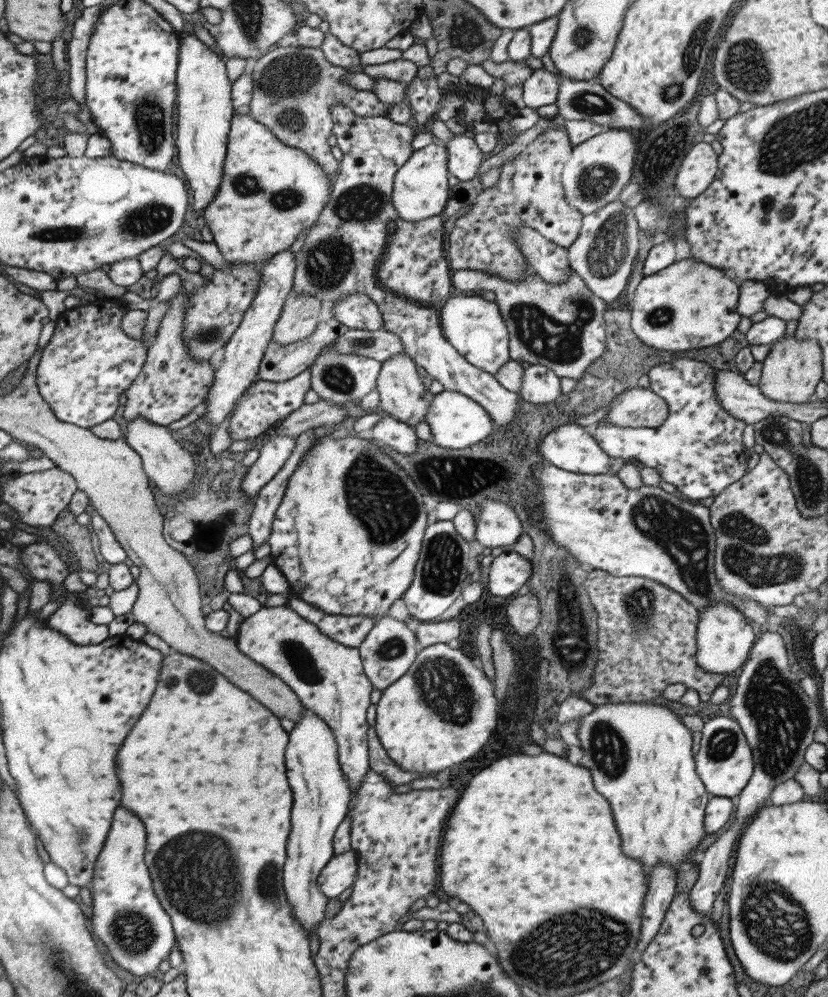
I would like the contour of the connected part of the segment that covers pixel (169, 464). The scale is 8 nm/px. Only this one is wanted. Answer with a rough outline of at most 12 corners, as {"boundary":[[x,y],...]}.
{"boundary":[[128,420],[124,441],[164,495],[190,488],[193,459],[165,426]]}

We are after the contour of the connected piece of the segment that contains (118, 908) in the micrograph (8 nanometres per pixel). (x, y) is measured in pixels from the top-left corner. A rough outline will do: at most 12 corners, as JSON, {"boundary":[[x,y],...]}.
{"boundary":[[117,808],[92,868],[91,932],[147,976],[174,945],[143,856]]}

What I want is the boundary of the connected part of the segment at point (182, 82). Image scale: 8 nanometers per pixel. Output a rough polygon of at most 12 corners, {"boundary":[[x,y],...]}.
{"boundary":[[178,33],[177,164],[215,196],[233,108],[224,60]]}

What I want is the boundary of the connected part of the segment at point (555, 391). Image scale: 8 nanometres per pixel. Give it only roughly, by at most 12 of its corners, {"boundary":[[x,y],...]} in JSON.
{"boundary":[[527,366],[518,392],[533,404],[553,402],[559,377],[545,366]]}

